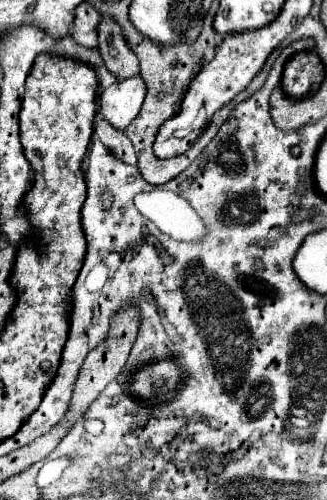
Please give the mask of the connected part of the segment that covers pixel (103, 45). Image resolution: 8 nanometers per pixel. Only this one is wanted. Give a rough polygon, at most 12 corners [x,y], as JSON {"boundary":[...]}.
{"boundary":[[113,17],[99,21],[99,49],[117,79],[135,77],[139,61]]}

